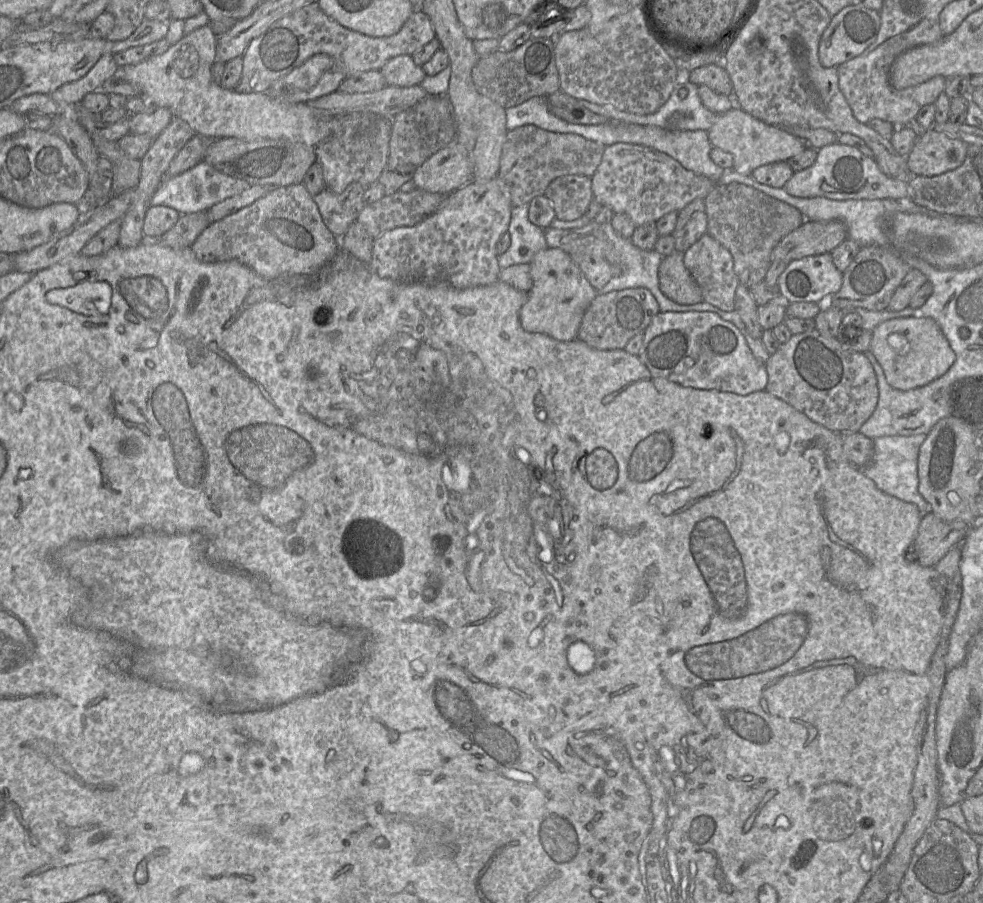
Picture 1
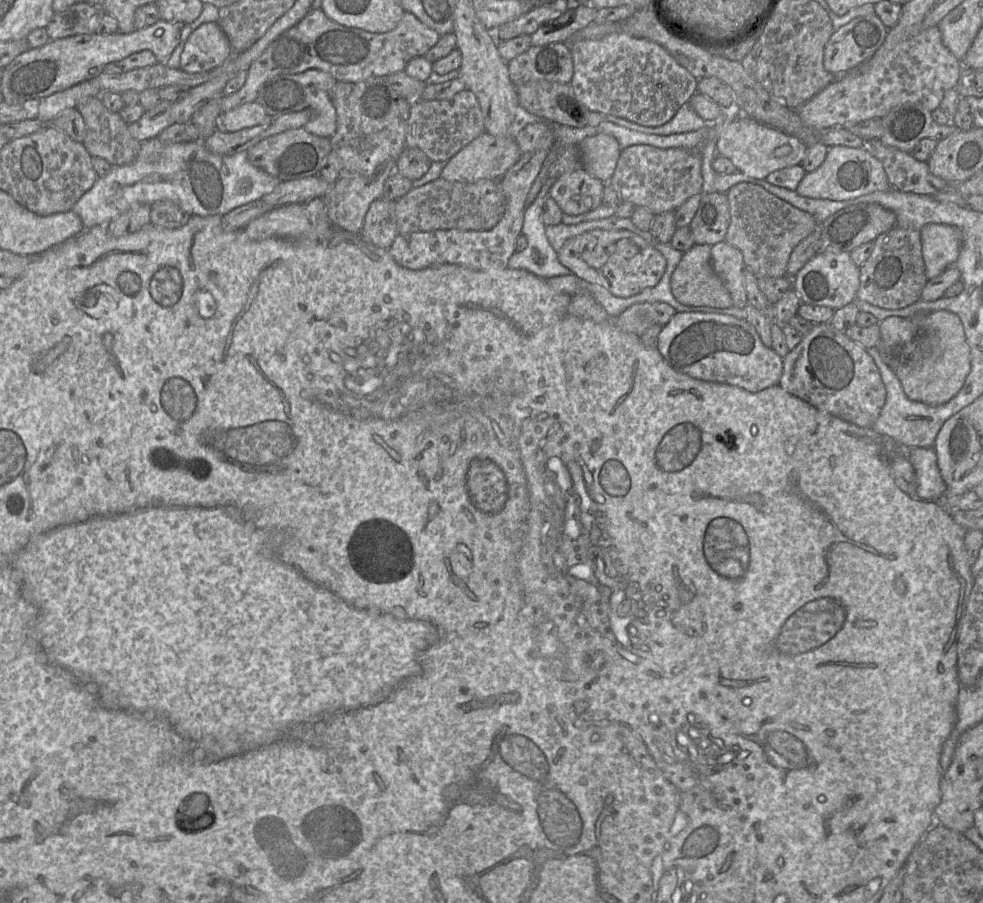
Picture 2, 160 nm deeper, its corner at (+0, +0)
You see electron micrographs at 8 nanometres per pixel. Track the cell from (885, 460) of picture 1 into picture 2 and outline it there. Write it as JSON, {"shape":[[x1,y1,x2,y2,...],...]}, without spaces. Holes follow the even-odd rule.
{"shape":[[933,447,906,449,906,456,914,468,917,479,917,498,923,501,943,498,946,485,941,477]]}

